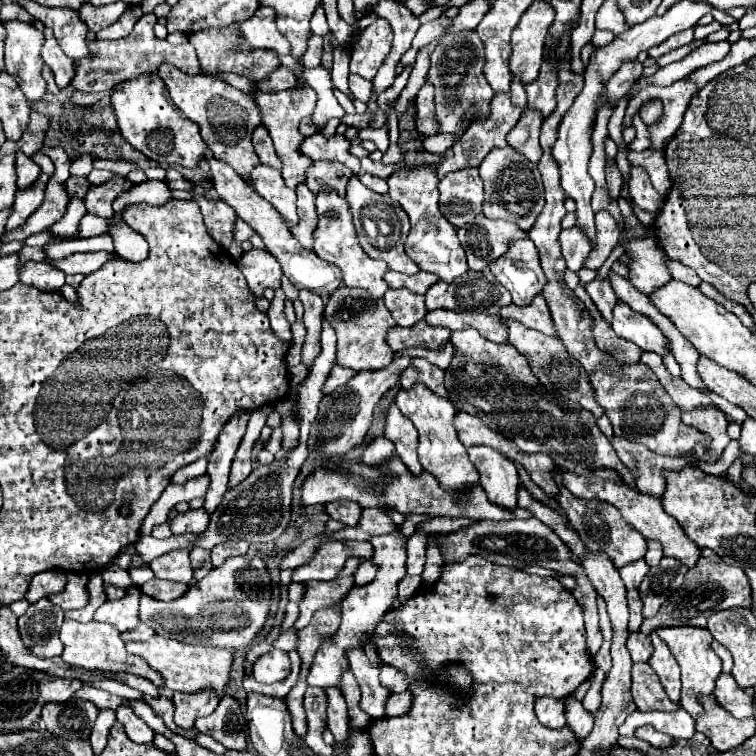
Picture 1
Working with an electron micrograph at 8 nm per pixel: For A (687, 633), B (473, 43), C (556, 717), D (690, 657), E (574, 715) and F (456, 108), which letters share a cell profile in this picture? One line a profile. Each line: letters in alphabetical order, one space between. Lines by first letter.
A D
B F
C
E

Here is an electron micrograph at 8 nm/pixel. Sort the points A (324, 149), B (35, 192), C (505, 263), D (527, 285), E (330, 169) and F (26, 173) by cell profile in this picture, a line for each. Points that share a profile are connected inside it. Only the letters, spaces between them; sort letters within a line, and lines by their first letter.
A
B
C D
E
F

